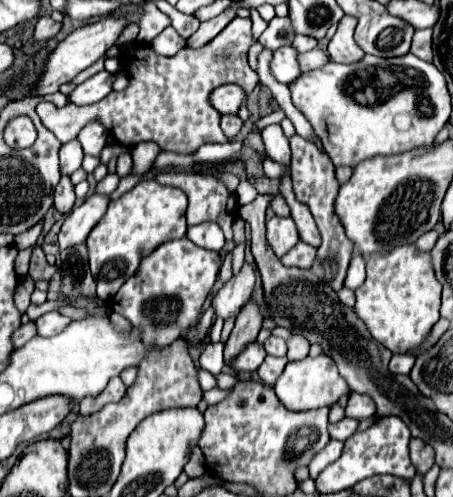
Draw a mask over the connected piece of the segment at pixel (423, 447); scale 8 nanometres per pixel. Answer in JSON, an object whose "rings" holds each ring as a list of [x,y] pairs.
{"rings":[[[420,438],[410,440],[410,458],[412,458],[412,464],[416,466],[416,470],[422,474],[426,474],[434,466],[432,448],[428,448],[428,444],[424,444]]]}

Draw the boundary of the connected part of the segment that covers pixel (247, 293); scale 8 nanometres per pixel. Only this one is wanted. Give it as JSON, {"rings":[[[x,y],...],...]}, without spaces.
{"rings":[[[244,264],[238,274],[234,274],[214,296],[212,306],[216,310],[216,316],[222,320],[230,316],[238,316],[242,306],[250,300],[252,288],[254,288],[254,270],[250,264]]]}

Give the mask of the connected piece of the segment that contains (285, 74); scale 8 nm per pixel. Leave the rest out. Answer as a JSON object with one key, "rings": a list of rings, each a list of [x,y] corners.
{"rings":[[[284,46],[272,54],[270,72],[278,82],[290,84],[300,76],[300,68],[296,62],[296,50],[292,46]]]}

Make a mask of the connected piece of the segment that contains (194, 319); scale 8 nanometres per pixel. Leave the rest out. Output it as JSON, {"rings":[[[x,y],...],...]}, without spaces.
{"rings":[[[188,238],[164,242],[140,262],[136,274],[124,282],[120,292],[110,300],[110,308],[140,330],[146,346],[166,348],[198,324],[202,306],[216,282],[218,270],[218,252],[200,248]]]}

